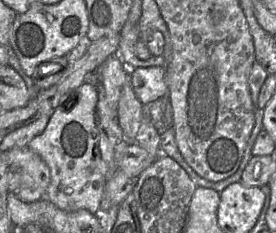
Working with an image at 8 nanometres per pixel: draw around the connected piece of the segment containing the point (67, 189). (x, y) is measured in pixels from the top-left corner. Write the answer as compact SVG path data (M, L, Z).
M84 83L74 94L74 106L66 110L59 105L44 132L34 137L28 147L38 154L50 169L51 181L45 199L64 211L83 209L100 217L108 168L101 155L96 126L98 91L96 87Z

